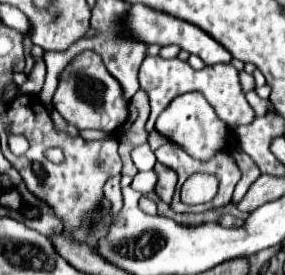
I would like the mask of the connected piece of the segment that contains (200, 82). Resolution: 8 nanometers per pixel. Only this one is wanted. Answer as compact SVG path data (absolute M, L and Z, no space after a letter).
M146 56L146 60L140 66L140 88L146 90L148 98L150 98L150 118L146 122L146 132L154 130L154 122L158 118L158 114L180 94L198 90L206 96L206 100L210 102L210 106L214 108L216 116L226 122L232 128L250 124L252 118L256 116L252 106L246 102L244 92L240 88L238 82L238 70L232 64L214 64L214 66L206 66L204 70L194 70L188 62L179 60L179 58L164 59L160 56Z

